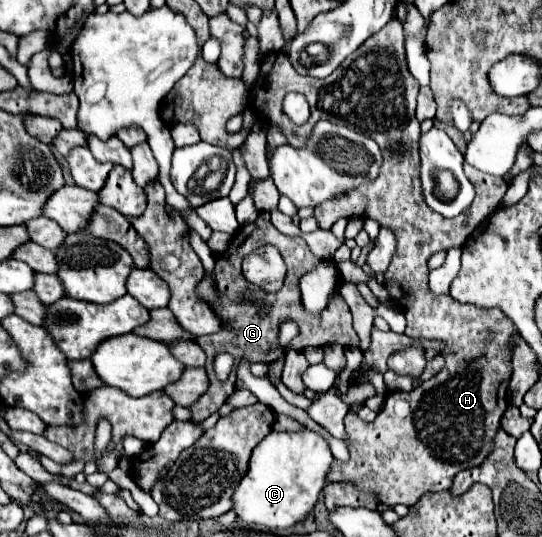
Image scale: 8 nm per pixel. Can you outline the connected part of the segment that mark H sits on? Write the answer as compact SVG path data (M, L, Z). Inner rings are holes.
M399 20L387 22L377 34L373 34L355 54L351 54L331 76L323 80L323 86L315 86L315 78L311 76L299 76L291 62L287 60L285 54L269 54L265 60L265 66L269 66L269 76L267 76L267 102L263 104L263 120L269 118L271 124L279 124L283 132L287 134L291 146L303 148L307 144L307 138L315 124L319 120L329 120L339 126L351 126L353 130L359 130L373 138L381 152L383 152L383 164L379 168L379 176L375 182L361 184L347 194L341 194L333 200L325 200L315 208L315 218L323 230L329 230L337 218L351 218L351 216L361 216L361 218L373 218L381 226L387 226L395 232L397 236L397 252L391 260L389 274L385 274L385 288L389 290L391 298L399 304L405 306L405 318L407 318L407 328L405 334L411 338L437 338L443 340L449 348L449 354L445 354L445 368L433 376L431 380L423 382L417 390L411 392L389 392L385 398L385 404L377 418L372 422L363 422L355 412L349 412L345 416L345 432L347 432L347 448L349 448L349 460L339 462L335 460L327 472L329 482L355 482L363 490L373 490L379 496L379 502L393 508L395 504L405 504L413 506L425 492L441 492L449 490L451 478L465 468L479 466L483 458L491 452L495 430L499 428L499 420L507 408L507 386L511 378L511 346L513 338L517 336L517 330L513 322L501 312L501 310L483 310L477 306L461 304L455 302L451 296L435 296L429 290L429 268L427 268L427 258L431 258L439 250L449 250L449 248L459 248L463 240L471 236L471 232L491 216L491 210L499 206L507 184L499 176L485 174L477 168L464 163L464 173L475 186L475 200L473 204L459 214L457 218L443 218L441 214L435 214L423 200L423 190L421 190L421 178L419 178L419 138L421 138L421 128L415 118L415 100L419 92L417 80L409 74L407 62L405 62L405 36L403 36L403 26ZM287 92L301 92L309 106L311 106L311 118L303 124L297 126L293 124L287 116L283 116L283 98Z

